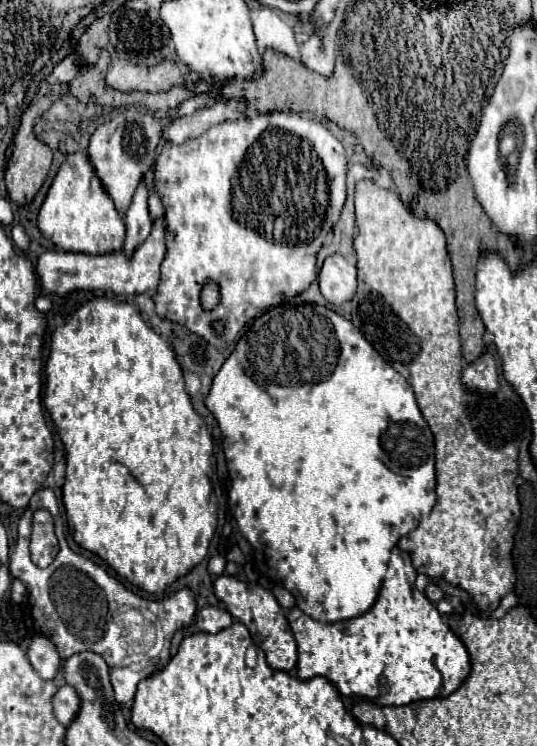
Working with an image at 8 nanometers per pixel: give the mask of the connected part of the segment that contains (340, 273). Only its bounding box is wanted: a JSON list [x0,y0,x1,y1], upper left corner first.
[319,254,357,306]

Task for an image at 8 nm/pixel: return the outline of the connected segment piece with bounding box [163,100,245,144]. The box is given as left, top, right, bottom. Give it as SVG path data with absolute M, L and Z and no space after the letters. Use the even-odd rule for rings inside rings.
M229 100L229 102L215 102L213 106L205 108L205 110L197 110L191 116L185 118L177 118L171 126L167 126L163 130L163 138L169 142L185 142L189 138L197 138L201 136L207 128L221 124L225 120L235 120L239 116L245 114L245 104L237 102L237 100Z

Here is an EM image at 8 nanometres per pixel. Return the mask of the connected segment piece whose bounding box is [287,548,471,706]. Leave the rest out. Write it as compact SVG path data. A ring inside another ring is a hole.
M393 548L389 570L383 580L381 592L377 596L377 602L371 606L367 614L345 620L345 622L323 624L323 622L315 622L295 606L287 614L287 620L297 640L297 654L299 654L297 676L301 680L323 676L339 690L339 694L361 696L381 706L403 706L415 700L445 698L453 694L469 676L469 670L471 670L469 654L463 642L443 622L437 608L425 598L425 594L413 588L411 582L415 582L415 578L417 578L417 572L411 564L411 556L399 548Z

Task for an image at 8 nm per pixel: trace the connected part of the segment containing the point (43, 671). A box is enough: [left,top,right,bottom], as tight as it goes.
[27,636,61,680]

